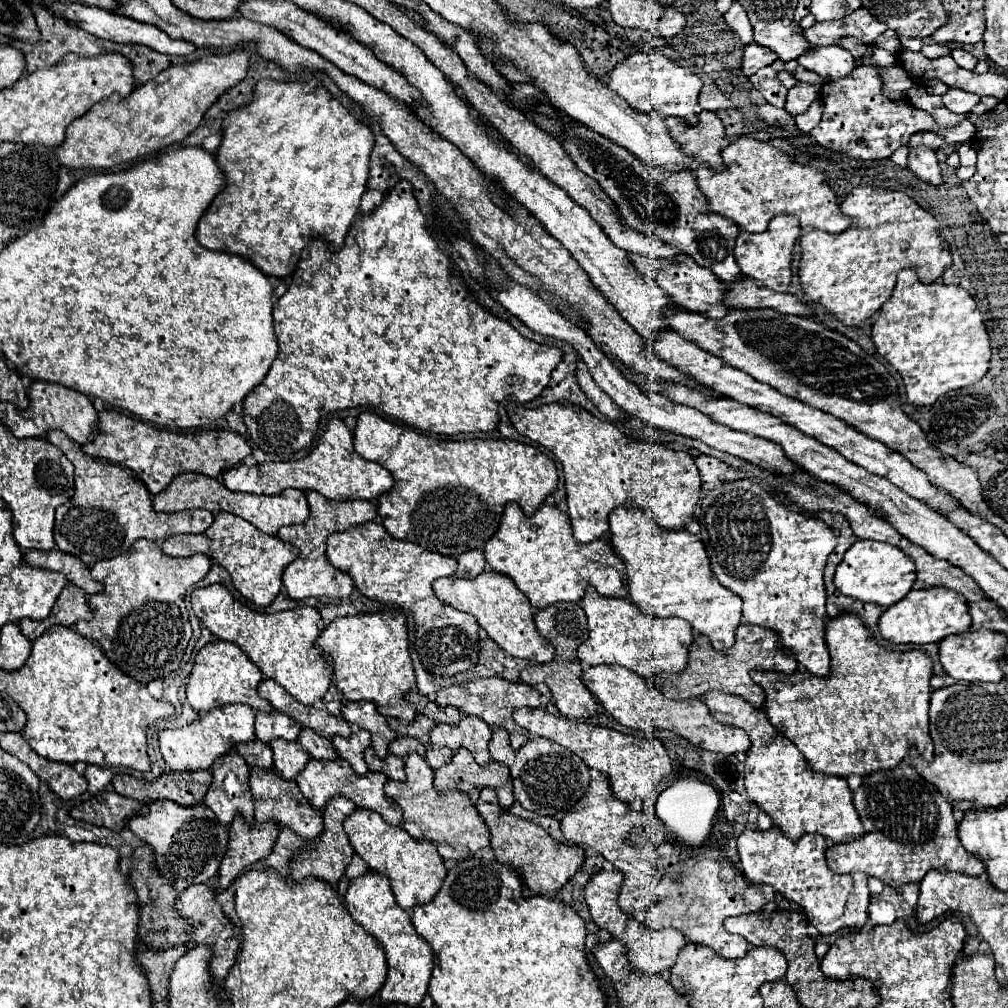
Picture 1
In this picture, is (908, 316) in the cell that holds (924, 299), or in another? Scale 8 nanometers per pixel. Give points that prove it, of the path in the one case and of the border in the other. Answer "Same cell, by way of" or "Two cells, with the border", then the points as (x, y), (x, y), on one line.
Same cell, by way of (914, 312)

